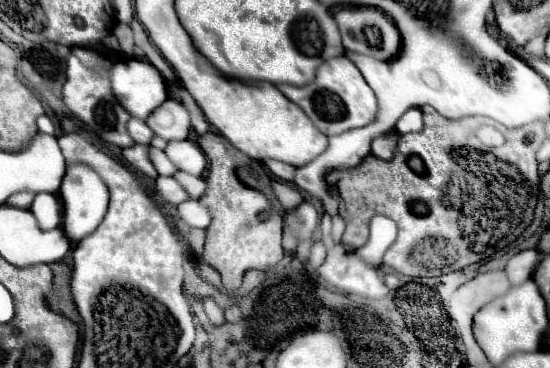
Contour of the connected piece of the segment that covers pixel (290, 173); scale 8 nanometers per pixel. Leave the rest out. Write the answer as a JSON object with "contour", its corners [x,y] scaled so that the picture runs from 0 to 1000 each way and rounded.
{"contour":[[[484,432],[480,448],[484,448],[505,486],[516,486],[516,492],[531,492],[531,486],[535,486],[535,454],[531,454],[531,448],[516,448],[513,438],[502,438],[502,432]]]}

